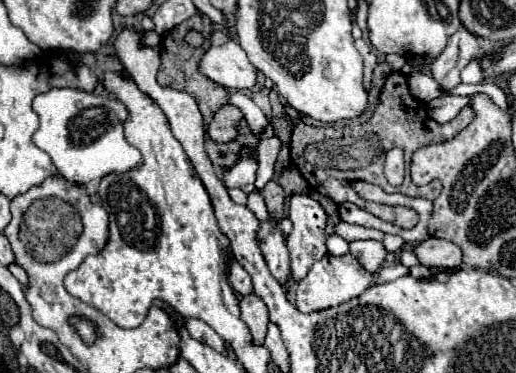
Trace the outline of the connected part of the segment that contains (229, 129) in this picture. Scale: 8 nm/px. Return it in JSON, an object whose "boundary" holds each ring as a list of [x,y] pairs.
{"boundary":[[[223,105],[217,111],[217,115],[213,117],[213,121],[209,123],[207,131],[209,131],[211,139],[217,143],[227,143],[227,141],[235,139],[235,135],[237,135],[235,127],[241,117],[243,117],[243,113],[235,105]]]}

